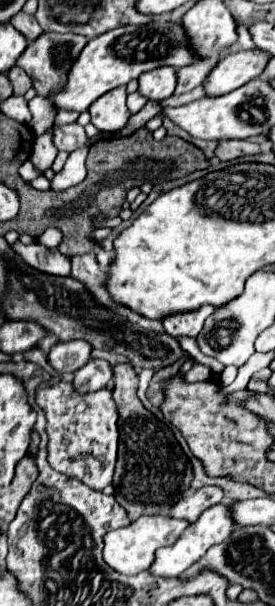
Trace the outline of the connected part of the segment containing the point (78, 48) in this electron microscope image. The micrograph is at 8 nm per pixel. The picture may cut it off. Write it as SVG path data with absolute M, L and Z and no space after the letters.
M44 32L40 34L34 42L28 44L28 48L22 52L22 56L18 58L18 66L28 72L28 76L32 78L32 86L36 88L36 92L40 96L48 96L50 90L58 88L58 84L62 84L62 80L66 80L66 72L70 70L70 64L78 58L78 54L82 52L82 48L86 46L86 38L80 34L56 34L56 32Z

